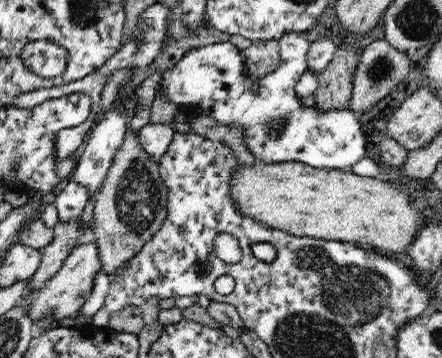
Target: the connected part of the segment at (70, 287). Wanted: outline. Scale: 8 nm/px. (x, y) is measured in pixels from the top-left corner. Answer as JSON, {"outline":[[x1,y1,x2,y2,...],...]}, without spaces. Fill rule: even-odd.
{"outline":[[95,243,76,246,61,261,61,266,57,269,57,273,47,277,41,289,32,291,29,288,25,295,21,297,17,306,21,306,25,310,25,314,33,320,33,323,47,318,51,318,53,321,60,321,65,317,77,314,91,295,93,279,95,279,95,275,102,267,97,254,98,250]]}

